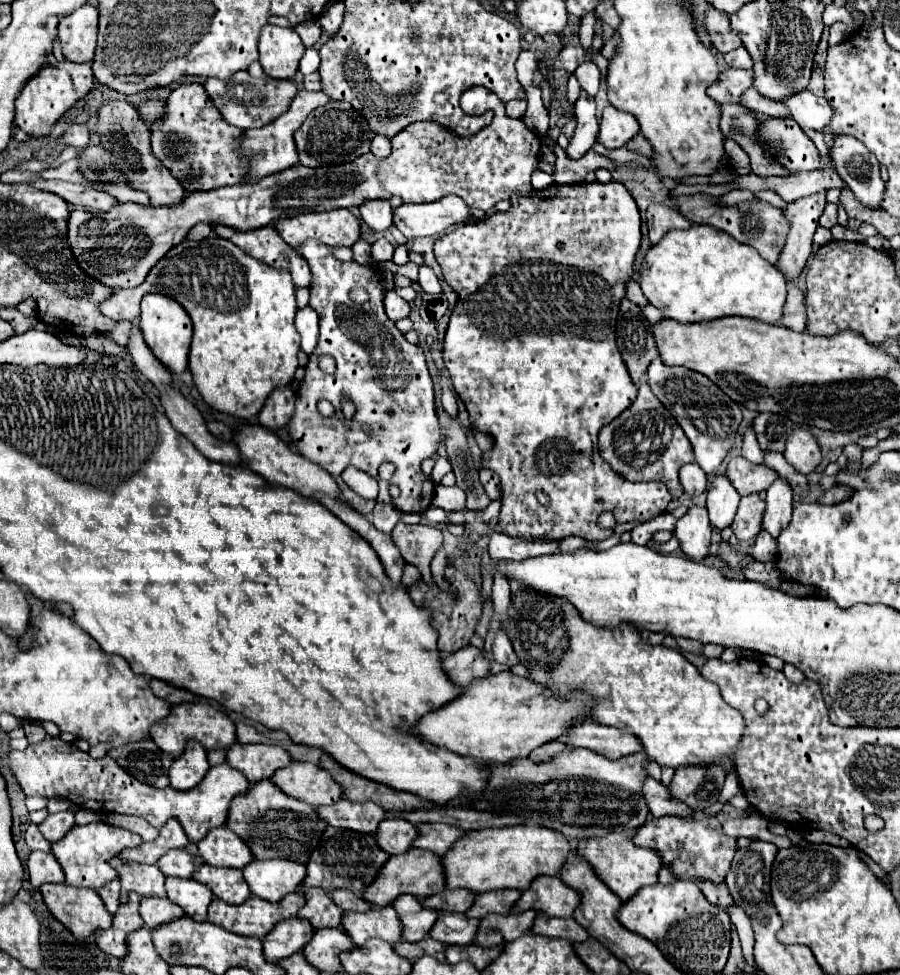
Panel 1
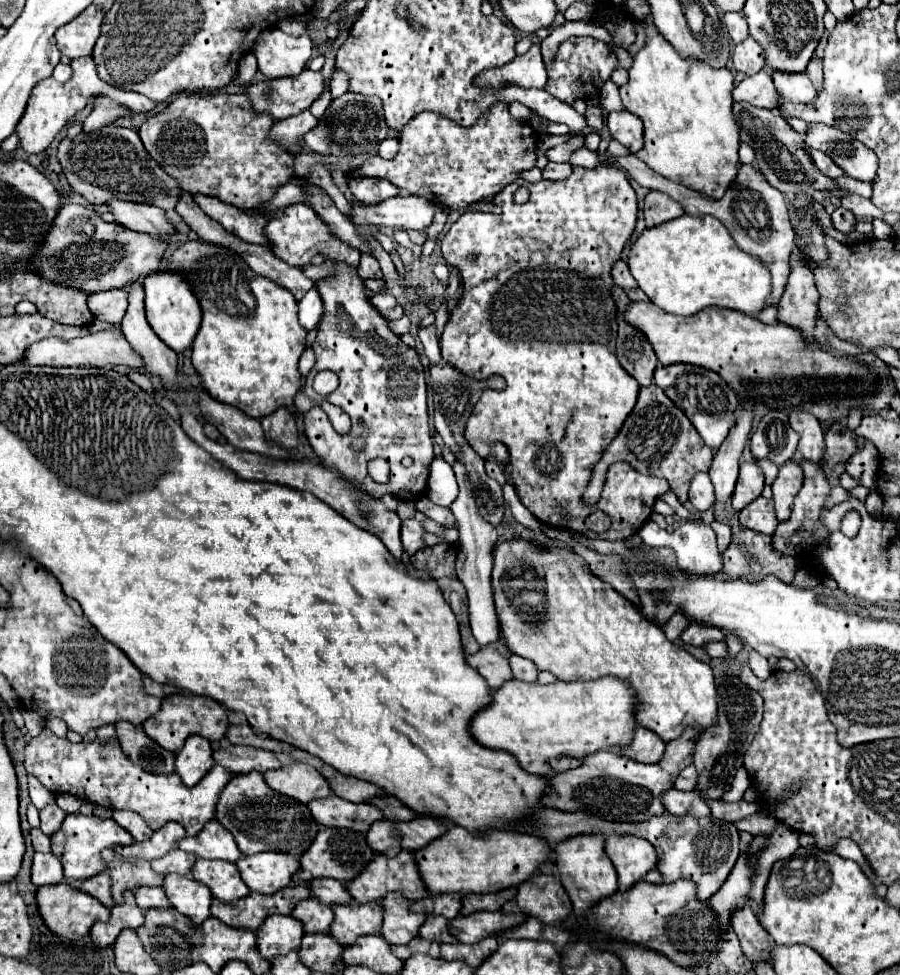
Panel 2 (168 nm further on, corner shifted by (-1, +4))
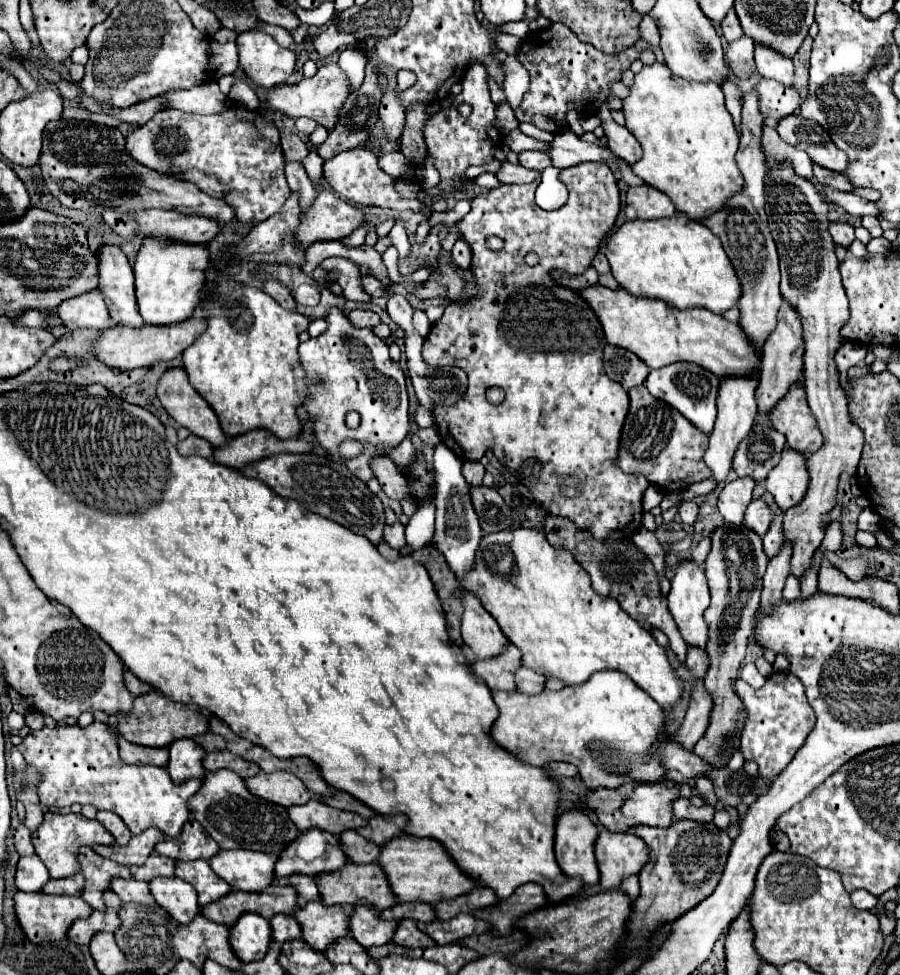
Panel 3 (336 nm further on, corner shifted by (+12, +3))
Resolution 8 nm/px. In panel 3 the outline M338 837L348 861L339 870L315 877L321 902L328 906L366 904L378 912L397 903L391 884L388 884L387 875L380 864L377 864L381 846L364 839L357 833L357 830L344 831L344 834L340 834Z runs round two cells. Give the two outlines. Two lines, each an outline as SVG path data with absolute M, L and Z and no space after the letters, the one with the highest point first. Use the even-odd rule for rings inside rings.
M357 830L344 831L344 834L338 837L342 851L349 862L356 865L378 862L381 846L364 839Z
M347 861L339 870L316 876L315 881L321 902L328 906L366 904L380 912L397 903L391 884L388 884L387 875L377 863L356 865Z

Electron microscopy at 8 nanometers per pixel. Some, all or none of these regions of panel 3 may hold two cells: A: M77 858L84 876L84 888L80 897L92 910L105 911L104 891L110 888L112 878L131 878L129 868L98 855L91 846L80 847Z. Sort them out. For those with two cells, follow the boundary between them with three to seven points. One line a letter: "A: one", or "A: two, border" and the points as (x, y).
A: one

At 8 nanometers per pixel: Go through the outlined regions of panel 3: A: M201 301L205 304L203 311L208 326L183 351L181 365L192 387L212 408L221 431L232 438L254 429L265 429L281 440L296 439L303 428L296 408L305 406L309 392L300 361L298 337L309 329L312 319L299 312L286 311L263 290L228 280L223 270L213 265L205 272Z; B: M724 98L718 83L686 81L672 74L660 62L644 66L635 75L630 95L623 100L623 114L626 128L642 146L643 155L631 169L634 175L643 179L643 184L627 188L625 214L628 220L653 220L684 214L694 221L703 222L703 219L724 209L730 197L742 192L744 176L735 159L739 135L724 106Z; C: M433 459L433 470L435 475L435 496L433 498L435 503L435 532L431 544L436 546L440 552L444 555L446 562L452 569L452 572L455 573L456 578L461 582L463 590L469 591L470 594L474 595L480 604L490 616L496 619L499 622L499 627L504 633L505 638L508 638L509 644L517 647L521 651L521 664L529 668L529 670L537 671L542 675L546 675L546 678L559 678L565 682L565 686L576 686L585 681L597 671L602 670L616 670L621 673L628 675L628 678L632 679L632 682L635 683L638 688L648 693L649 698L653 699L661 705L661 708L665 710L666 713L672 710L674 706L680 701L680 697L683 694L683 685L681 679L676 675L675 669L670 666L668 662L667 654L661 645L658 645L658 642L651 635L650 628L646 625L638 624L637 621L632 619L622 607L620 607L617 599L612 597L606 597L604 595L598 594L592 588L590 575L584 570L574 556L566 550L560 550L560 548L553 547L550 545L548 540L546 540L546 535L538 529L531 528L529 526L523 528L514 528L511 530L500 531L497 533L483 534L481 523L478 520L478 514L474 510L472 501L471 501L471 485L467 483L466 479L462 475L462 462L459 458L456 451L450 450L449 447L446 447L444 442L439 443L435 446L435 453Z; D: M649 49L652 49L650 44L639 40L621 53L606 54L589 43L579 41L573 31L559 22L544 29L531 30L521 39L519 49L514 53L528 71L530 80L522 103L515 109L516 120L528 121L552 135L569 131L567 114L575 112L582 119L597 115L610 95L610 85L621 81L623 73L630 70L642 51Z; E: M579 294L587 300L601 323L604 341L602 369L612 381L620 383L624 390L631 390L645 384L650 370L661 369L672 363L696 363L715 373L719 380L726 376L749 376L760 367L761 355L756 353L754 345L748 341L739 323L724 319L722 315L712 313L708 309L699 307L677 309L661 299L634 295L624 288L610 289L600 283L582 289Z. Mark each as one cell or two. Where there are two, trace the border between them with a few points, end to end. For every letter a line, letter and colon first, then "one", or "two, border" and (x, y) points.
A: one
B: two, border (643, 184), (648, 184), (663, 192), (669, 198), (677, 213)
C: two, border (483, 534), (475, 551), (474, 562), (461, 578), (461, 582)
D: one
E: two, border (604, 343), (619, 346), (633, 352), (650, 369)

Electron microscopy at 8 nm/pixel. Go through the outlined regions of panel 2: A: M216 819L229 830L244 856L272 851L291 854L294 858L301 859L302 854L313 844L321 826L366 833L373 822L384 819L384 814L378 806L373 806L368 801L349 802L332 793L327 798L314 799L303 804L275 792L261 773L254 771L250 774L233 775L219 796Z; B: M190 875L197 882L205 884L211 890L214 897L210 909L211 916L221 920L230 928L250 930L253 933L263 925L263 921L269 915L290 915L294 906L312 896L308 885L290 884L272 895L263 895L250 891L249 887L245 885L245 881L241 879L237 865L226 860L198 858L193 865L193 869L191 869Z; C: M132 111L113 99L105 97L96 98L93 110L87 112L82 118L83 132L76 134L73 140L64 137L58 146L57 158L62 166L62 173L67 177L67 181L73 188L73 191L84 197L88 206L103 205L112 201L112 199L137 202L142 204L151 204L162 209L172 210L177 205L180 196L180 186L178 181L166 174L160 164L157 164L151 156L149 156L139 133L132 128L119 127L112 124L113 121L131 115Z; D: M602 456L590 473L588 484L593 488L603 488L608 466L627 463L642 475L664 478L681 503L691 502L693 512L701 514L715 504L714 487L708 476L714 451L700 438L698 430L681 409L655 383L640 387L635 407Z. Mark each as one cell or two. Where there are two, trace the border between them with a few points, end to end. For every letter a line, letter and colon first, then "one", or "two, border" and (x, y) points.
A: two, border (307, 804), (309, 813), (321, 825)
B: two, border (250, 891), (244, 897), (232, 901), (222, 901), (217, 897), (214, 898)
C: two, border (111, 123), (94, 131), (83, 131)
D: two, border (707, 473), (705, 471), (698, 471), (691, 478), (687, 492), (688, 499)

